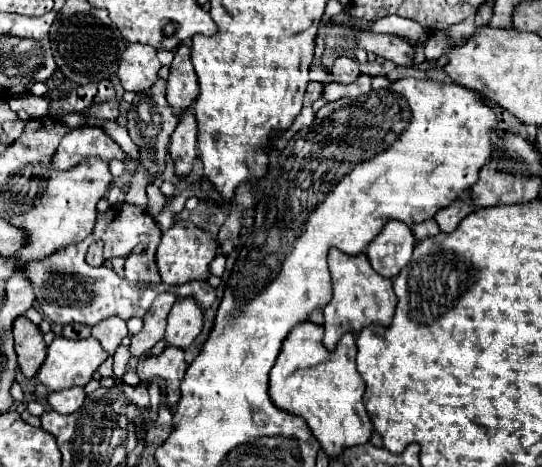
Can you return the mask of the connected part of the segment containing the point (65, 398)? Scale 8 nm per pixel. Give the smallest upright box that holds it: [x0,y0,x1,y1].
[47,387,87,413]

